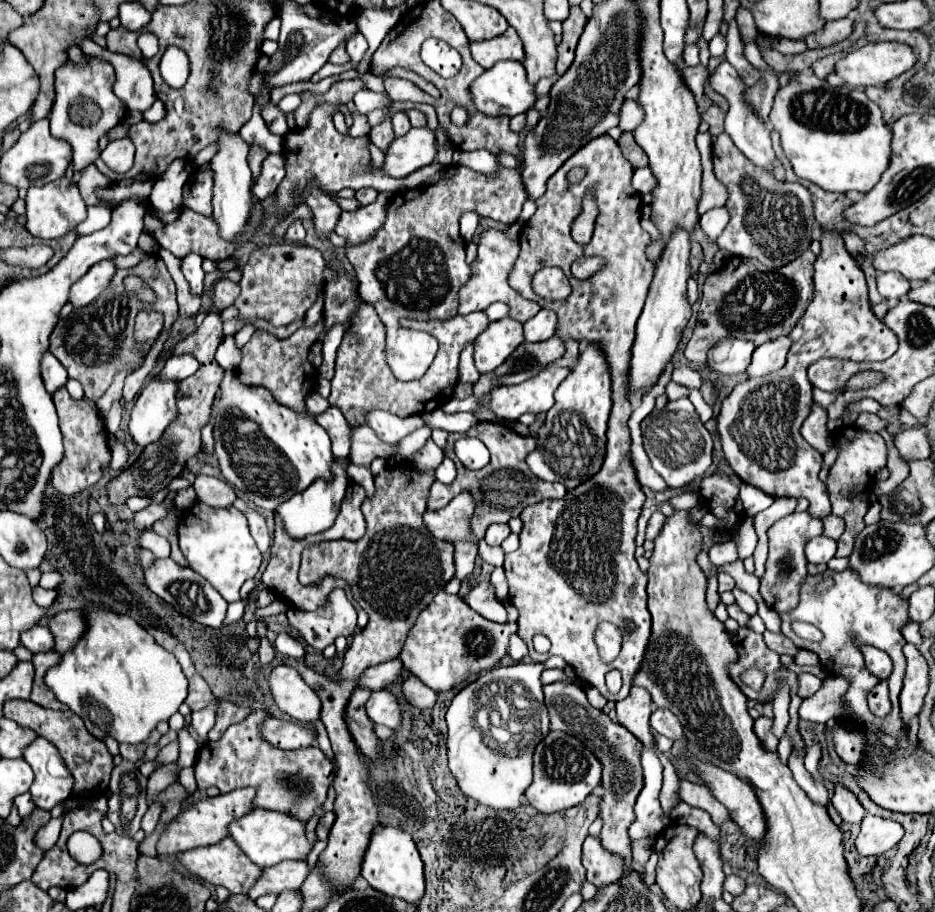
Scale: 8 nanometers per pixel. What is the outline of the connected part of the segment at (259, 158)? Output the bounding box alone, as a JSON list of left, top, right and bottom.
[249,146,267,184]

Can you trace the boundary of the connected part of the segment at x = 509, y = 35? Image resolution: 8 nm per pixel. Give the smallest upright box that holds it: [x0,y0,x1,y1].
[471,28,525,68]

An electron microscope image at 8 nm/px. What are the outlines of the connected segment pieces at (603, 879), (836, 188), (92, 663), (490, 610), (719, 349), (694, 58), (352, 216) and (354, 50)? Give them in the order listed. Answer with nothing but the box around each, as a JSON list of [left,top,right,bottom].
[[583,834,623,888],[769,72,891,192],[45,610,187,744],[463,582,507,622],[709,338,755,376],[683,43,700,67],[335,192,391,246],[346,32,367,68]]

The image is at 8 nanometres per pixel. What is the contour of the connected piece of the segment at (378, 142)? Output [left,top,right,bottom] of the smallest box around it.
[369,116,395,152]

